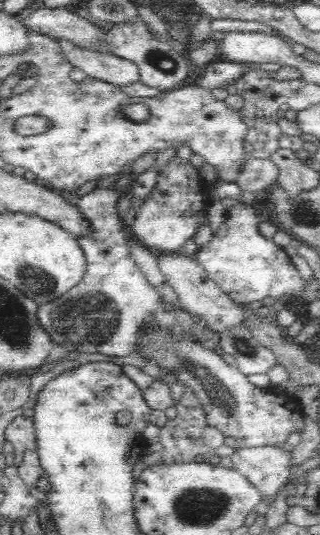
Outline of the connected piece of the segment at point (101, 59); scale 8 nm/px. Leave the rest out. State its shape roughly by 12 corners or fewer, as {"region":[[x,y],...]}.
{"region":[[58,44],[89,78],[119,88],[140,82],[131,60]]}

